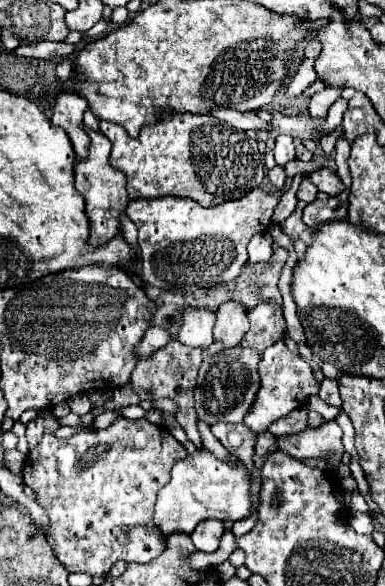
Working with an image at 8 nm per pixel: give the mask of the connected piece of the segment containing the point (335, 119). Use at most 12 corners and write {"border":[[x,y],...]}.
{"border":[[339,98],[329,108],[329,124],[325,122],[323,134],[341,124],[347,100]]}

